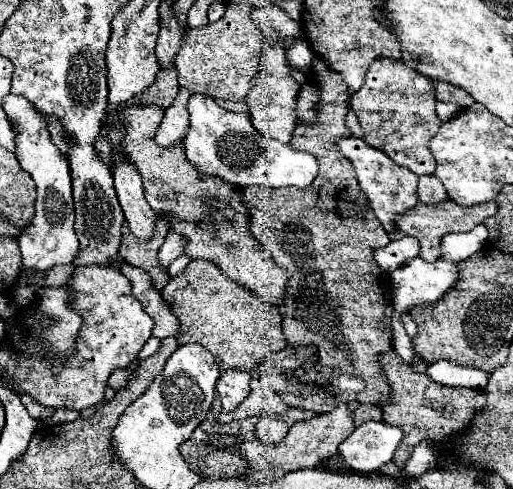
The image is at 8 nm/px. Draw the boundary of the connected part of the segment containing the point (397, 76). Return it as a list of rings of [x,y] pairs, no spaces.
[[[379,57],[365,73],[365,83],[351,95],[351,111],[363,129],[363,141],[387,153],[395,163],[417,175],[431,175],[435,159],[429,151],[429,139],[437,133],[441,119],[435,113],[435,89],[429,77],[409,69],[403,61]]]

